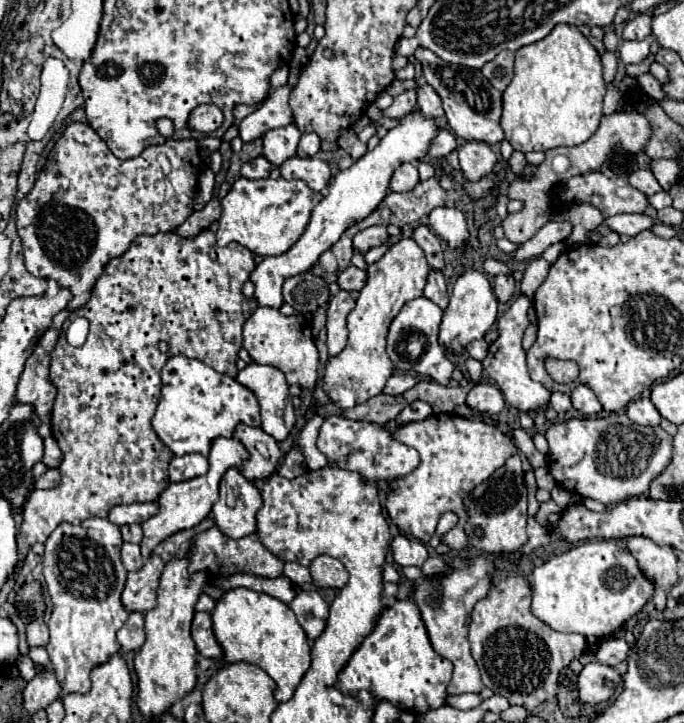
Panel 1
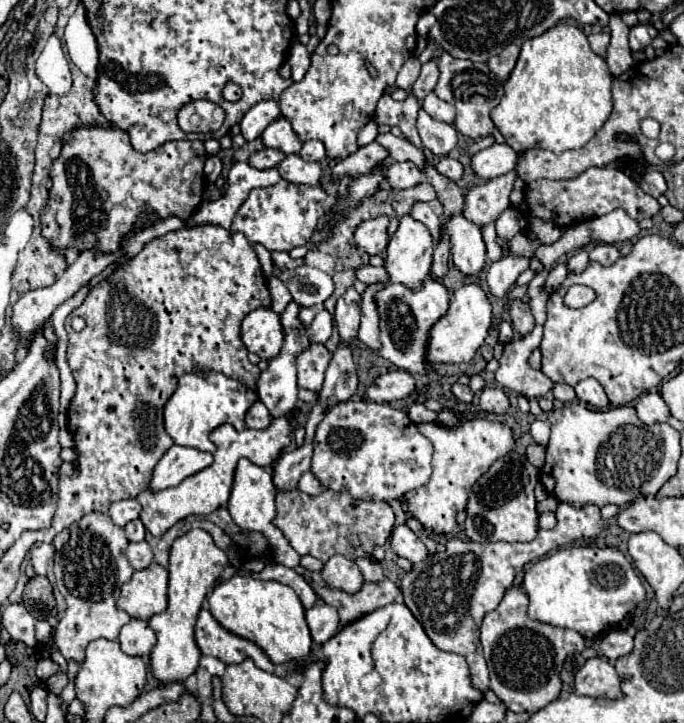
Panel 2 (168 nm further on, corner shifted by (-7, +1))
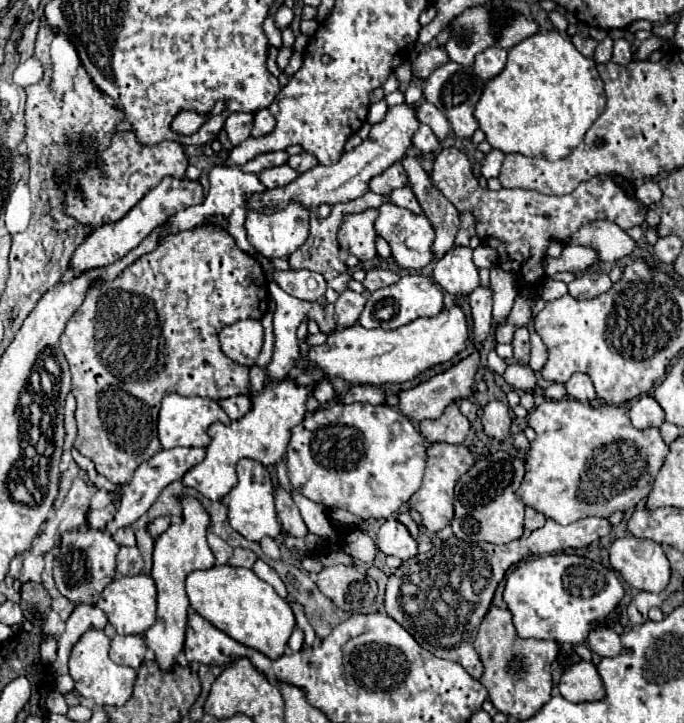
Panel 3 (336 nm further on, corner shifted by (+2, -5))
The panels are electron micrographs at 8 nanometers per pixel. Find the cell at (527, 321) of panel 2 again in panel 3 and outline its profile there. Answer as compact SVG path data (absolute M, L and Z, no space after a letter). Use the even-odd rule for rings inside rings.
M519 326L515 330L515 336L513 336L513 352L515 352L515 358L521 360L521 362L527 362L529 360L529 332L525 326Z

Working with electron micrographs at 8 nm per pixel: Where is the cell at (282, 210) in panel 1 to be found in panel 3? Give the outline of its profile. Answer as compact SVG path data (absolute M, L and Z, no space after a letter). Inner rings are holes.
M289 202L285 208L275 210L271 214L249 210L245 220L245 230L249 244L267 258L287 258L291 256L309 236L309 208L301 206L299 202Z

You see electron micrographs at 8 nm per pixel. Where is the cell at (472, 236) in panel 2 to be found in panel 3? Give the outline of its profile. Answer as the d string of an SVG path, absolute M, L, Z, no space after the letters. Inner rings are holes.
M453 246L435 262L433 278L449 294L471 294L479 286L479 270L473 264L473 250L469 246Z

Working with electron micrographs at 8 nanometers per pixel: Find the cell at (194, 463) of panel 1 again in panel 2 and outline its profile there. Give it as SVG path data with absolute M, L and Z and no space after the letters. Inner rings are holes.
M174 444L162 456L162 460L156 464L156 468L152 472L152 480L148 484L148 490L158 492L158 490L164 490L170 486L178 486L186 476L192 476L192 474L200 472L202 468L210 466L212 460L214 458L210 452Z

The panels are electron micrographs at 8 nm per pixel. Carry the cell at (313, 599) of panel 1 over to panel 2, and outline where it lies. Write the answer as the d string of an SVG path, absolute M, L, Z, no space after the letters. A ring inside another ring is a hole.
M316 604L314 608L306 610L306 622L314 644L324 644L330 636L336 634L340 626L338 612L334 612L334 608L330 608L328 604Z

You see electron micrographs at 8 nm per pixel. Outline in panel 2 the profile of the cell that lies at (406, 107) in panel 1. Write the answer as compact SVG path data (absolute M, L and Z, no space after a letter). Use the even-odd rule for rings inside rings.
M434 58L426 64L422 64L422 72L420 72L420 76L414 84L414 96L418 100L424 100L424 96L434 90L436 82L438 82L438 76L440 76L440 70L438 70L438 64L436 64Z

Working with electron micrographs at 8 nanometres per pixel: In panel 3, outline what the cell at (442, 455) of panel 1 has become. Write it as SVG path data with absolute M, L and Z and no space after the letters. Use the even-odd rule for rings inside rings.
M433 442L427 446L427 468L425 468L425 478L423 478L423 486L421 490L417 490L411 500L409 506L415 508L421 514L421 524L429 530L429 532L439 532L443 530L447 524L451 524L453 518L453 488L457 484L457 478L461 478L461 474L467 474L469 468L473 466L473 462L481 460L483 456L473 454L473 450L465 444L441 444L441 442Z

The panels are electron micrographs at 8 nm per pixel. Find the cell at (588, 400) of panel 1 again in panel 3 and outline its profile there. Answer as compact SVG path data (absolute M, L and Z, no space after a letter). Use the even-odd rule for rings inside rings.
M573 374L565 382L565 390L571 398L577 398L579 402L593 402L595 400L595 388L587 374Z

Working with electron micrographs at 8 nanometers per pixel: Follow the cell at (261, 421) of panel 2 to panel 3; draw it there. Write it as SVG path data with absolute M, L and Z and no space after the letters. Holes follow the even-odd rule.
M233 396L233 398L225 398L221 406L231 420L237 420L237 418L243 418L251 410L253 404L249 396Z

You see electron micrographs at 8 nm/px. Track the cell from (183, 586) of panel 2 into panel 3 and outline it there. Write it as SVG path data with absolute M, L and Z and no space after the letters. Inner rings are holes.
M187 498L183 502L183 522L169 526L169 530L155 540L151 578L157 584L157 622L145 632L145 644L155 652L155 662L161 666L161 670L169 670L169 666L177 666L177 656L183 652L187 610L189 610L185 578L195 570L215 566L215 556L205 538L207 526L209 526L209 516L201 508L199 500Z

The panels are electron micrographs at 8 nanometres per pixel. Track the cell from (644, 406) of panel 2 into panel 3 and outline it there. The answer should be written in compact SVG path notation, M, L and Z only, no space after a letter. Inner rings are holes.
M643 394L629 402L629 420L635 428L659 428L665 418L657 400Z

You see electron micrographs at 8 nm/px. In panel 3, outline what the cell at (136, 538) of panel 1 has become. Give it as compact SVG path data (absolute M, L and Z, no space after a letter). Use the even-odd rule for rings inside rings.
M129 526L117 530L117 532L113 534L113 538L115 538L115 542L121 544L121 546L135 546L135 536L133 536L133 532L131 532Z

